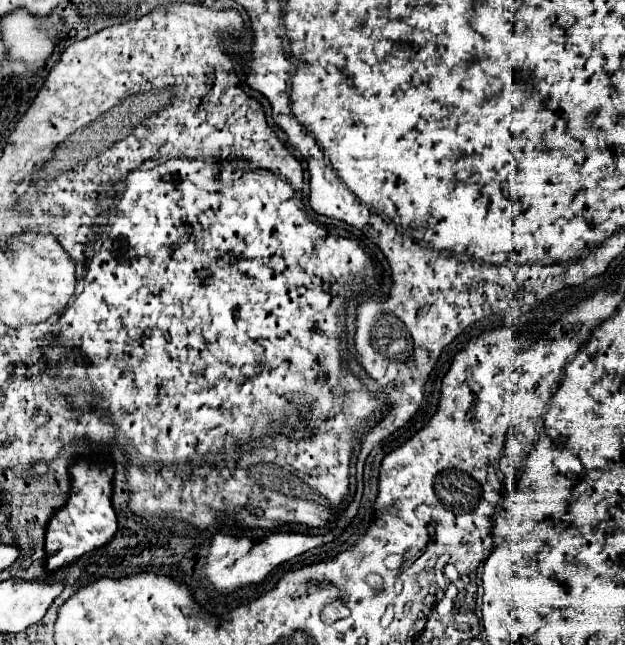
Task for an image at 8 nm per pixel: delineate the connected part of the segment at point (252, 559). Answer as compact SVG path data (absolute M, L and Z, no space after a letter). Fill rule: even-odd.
M272 533L264 541L252 545L250 539L234 539L228 535L216 535L212 539L210 551L204 561L204 577L210 581L214 591L228 595L242 587L260 583L274 567L298 557L298 555L313 548L323 546L323 536L294 535L294 533Z

